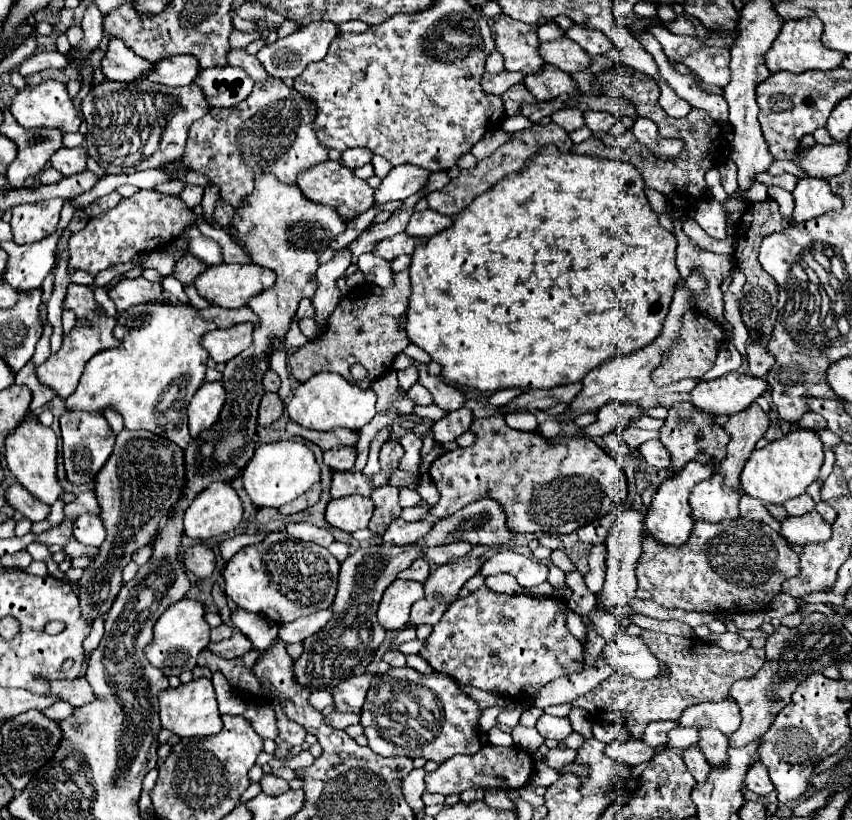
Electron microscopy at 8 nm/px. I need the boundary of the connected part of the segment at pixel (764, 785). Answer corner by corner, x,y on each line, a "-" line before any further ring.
753,762
753,766
747,770
745,786
759,796
767,796
769,792
773,792
773,782
769,782
769,774
765,766
761,766
761,762

